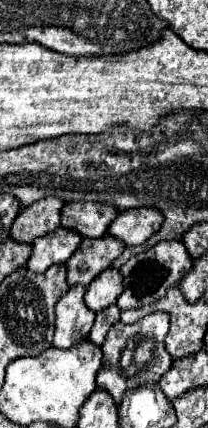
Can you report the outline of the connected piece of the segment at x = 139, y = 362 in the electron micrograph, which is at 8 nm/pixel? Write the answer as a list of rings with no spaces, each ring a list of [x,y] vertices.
[[[152,313],[146,315],[144,319],[126,325],[118,321],[106,335],[106,341],[102,345],[104,359],[102,359],[102,369],[98,371],[96,385],[112,395],[116,403],[122,401],[126,389],[142,387],[142,385],[154,385],[160,381],[160,377],[170,369],[172,357],[164,349],[164,337],[170,329],[170,315],[168,313]]]

